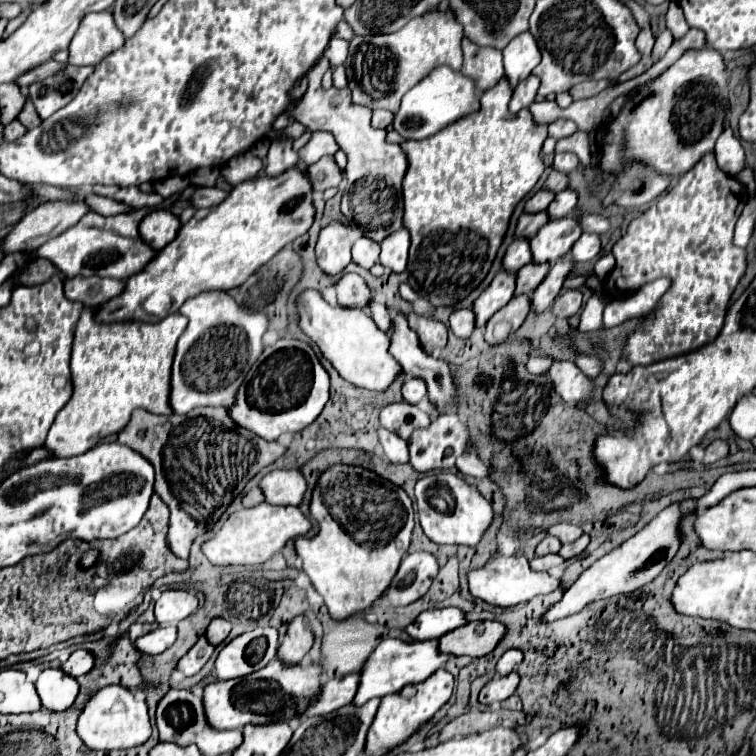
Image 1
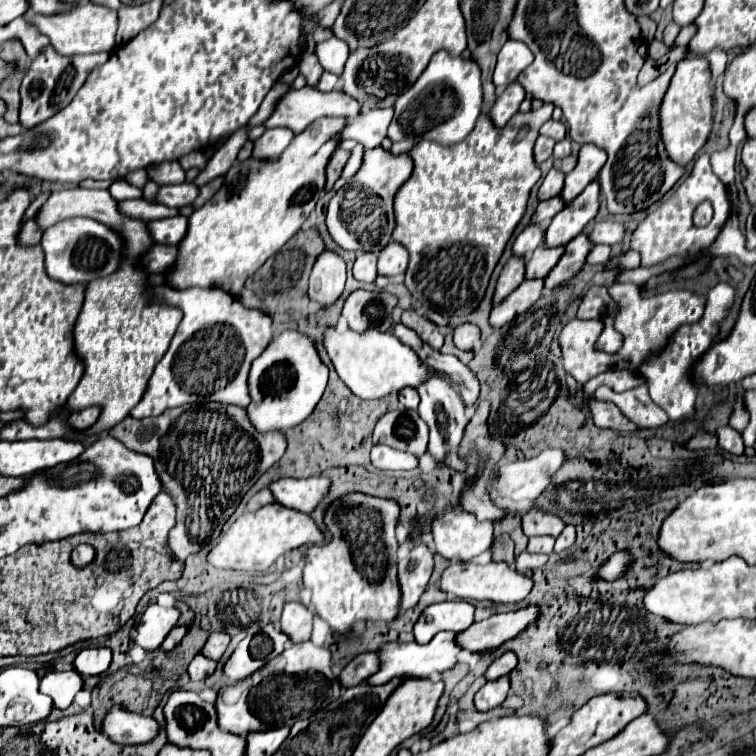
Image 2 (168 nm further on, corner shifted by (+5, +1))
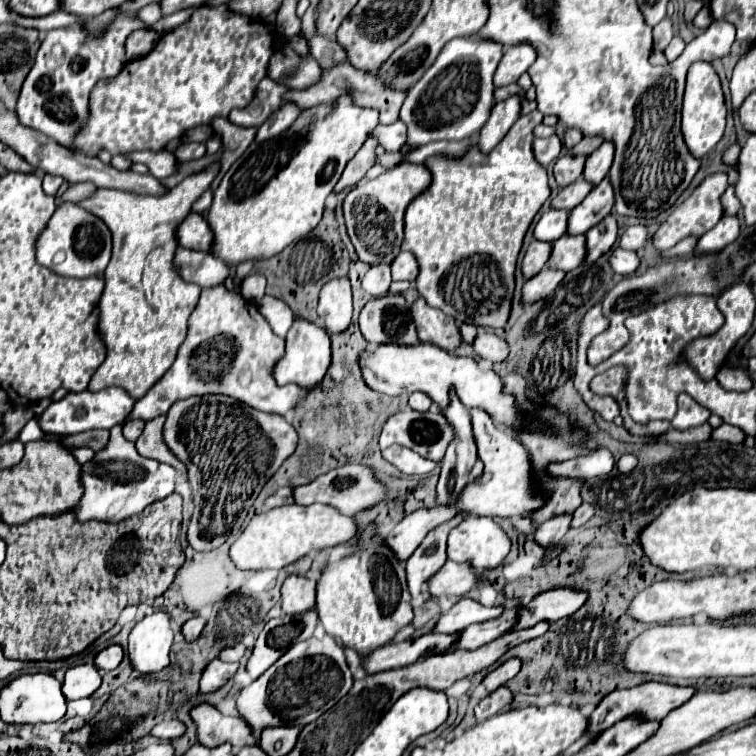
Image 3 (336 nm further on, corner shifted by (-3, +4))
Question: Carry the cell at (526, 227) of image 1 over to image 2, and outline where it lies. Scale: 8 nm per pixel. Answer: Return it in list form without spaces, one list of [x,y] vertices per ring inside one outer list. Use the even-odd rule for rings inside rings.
[[[559,196],[549,198],[549,200],[545,200],[545,202],[539,202],[539,206],[537,206],[531,222],[533,222],[533,224],[549,224],[551,218],[553,218],[557,212],[563,210],[563,206],[565,206],[565,202],[563,202]]]

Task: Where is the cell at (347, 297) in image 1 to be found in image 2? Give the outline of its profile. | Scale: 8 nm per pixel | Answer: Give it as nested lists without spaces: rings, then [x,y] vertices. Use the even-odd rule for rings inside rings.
[[[355,290],[345,298],[343,316],[351,330],[365,330],[375,326],[387,332],[393,326],[391,312],[397,304],[397,298],[387,292],[367,292]]]

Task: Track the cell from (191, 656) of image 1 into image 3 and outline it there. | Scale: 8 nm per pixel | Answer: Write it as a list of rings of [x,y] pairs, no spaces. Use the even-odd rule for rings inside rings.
[[[215,659],[201,677],[201,693],[211,693],[221,689],[239,669],[239,663],[225,663],[221,659]]]

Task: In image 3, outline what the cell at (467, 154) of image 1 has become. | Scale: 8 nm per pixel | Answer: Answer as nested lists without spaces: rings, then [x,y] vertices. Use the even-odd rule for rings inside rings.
[[[537,109],[523,117],[517,119],[517,123],[511,127],[511,131],[505,135],[505,139],[489,153],[483,155],[481,151],[477,151],[477,145],[469,149],[469,153],[461,159],[461,161],[451,161],[447,157],[429,157],[427,159],[427,167],[433,175],[433,181],[429,185],[429,189],[425,193],[421,193],[409,207],[404,215],[404,239],[403,251],[411,251],[419,263],[419,275],[417,275],[417,291],[421,297],[425,297],[425,301],[431,307],[437,307],[441,311],[445,311],[449,317],[455,317],[461,323],[471,323],[477,327],[491,327],[491,329],[501,329],[507,325],[509,321],[509,313],[511,313],[511,301],[513,301],[513,291],[515,291],[515,267],[517,267],[517,257],[523,245],[523,237],[533,221],[533,217],[537,215],[537,211],[541,209],[541,205],[547,201],[547,197],[551,195],[549,183],[547,183],[547,171],[535,161],[533,157],[533,127],[539,125],[543,121],[543,114]]]

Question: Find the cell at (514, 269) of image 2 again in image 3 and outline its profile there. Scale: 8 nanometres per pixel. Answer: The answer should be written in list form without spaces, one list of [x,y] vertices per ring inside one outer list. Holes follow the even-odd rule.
[[[533,241],[525,253],[525,259],[523,259],[523,265],[521,265],[521,271],[525,275],[525,279],[531,279],[533,275],[537,275],[549,261],[549,255],[551,255],[551,249],[553,245],[547,243],[547,241]]]

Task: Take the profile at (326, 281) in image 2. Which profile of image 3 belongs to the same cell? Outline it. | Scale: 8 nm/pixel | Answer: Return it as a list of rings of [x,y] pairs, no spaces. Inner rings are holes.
[[[333,279],[327,285],[323,285],[317,313],[329,335],[347,331],[353,315],[349,279]]]

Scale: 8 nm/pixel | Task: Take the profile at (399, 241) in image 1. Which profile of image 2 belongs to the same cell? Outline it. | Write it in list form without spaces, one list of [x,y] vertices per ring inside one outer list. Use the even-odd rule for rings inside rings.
[[[389,242],[389,246],[385,246],[385,250],[379,254],[377,268],[383,276],[403,274],[407,268],[407,250],[399,242]]]

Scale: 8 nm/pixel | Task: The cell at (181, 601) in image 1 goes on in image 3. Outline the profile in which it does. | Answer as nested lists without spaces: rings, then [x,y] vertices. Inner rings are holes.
[[[155,611],[139,621],[129,635],[129,661],[135,673],[149,675],[169,665],[169,649],[173,645],[173,631],[169,615]]]

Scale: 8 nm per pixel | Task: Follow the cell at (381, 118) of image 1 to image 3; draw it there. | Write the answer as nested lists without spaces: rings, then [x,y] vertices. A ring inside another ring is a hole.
[[[397,121],[391,125],[375,127],[375,131],[371,135],[379,139],[379,143],[385,147],[385,151],[401,151],[401,147],[405,145],[405,137],[407,137],[405,131],[407,131],[407,127],[401,121]]]

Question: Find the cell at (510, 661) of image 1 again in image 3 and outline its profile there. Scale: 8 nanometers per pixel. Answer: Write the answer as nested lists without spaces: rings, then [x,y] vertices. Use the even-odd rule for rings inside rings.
[[[509,659],[505,663],[501,663],[497,669],[493,669],[485,679],[483,679],[483,685],[487,689],[487,693],[499,689],[501,685],[505,685],[509,679],[513,679],[521,669],[521,661],[519,659]]]

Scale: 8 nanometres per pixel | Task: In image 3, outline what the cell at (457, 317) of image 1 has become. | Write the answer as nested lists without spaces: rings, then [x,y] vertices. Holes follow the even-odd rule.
[[[479,331],[473,347],[475,347],[475,353],[481,359],[487,359],[493,365],[495,363],[503,363],[507,359],[507,355],[509,355],[509,345],[505,343],[505,339],[497,337],[493,333],[485,333],[485,331]]]

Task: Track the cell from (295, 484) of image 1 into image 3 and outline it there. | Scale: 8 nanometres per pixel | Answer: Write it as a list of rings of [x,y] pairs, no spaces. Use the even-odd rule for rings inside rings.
[[[359,463],[337,467],[337,469],[333,469],[325,475],[319,475],[309,485],[295,487],[295,503],[297,505],[325,503],[325,505],[331,505],[331,507],[343,511],[345,515],[357,515],[359,511],[371,509],[371,507],[379,505],[385,499],[387,499],[387,487],[377,479],[375,469],[367,467],[367,465],[359,465]]]

